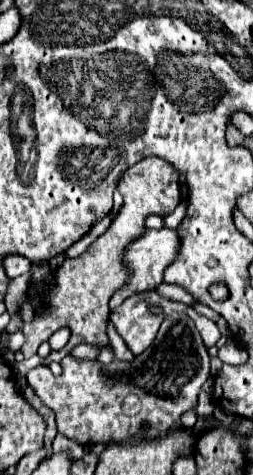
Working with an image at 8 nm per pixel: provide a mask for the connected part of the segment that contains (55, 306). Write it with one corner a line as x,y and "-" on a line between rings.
157,156
143,158
123,174
123,178
119,180
119,192
123,194
125,204
113,218
111,228
103,236
99,236
81,256
67,258
57,268
55,286
49,286
41,298
41,312
35,314
33,322
23,322
21,332
25,334
25,344
21,346
21,352
25,358
31,358
37,348
63,326
71,330
71,337
64,348
47,356
47,360
43,362
45,366
49,366
51,362
60,363
77,344
91,344
97,348
109,346
107,324
111,310
107,302
111,294
117,292
119,286
123,286
123,282
127,280
127,270
123,268
121,260
123,248
145,232
145,218
149,214
165,216
177,208
179,174
173,170
173,166
167,166
167,162

